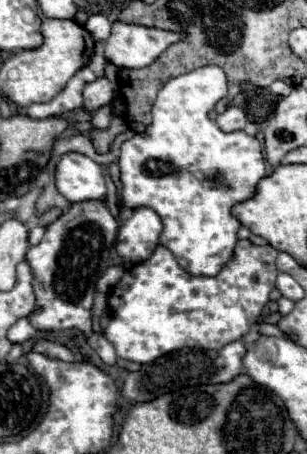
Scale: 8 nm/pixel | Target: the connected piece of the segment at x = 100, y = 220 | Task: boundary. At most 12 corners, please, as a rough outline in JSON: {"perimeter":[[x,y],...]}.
{"perimeter":[[103,199],[73,203],[27,251],[39,331],[93,329],[95,283],[123,219]]}

